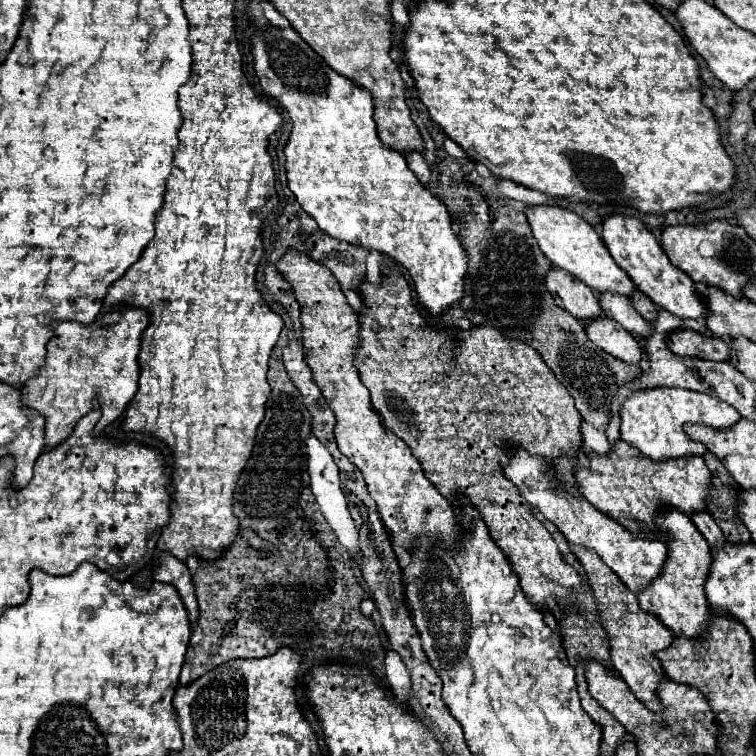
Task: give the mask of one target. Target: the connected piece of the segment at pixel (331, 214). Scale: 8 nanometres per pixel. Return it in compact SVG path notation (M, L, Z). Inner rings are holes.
M268 24L254 32L250 42L254 70L260 78L262 90L276 98L288 110L292 120L292 132L284 146L284 156L288 188L300 206L328 236L378 250L398 260L410 272L420 302L438 318L452 302L458 302L464 296L468 256L450 228L450 214L446 206L424 184L420 184L400 152L380 142L376 122L372 118L374 104L370 92L332 70L290 26L278 28Z

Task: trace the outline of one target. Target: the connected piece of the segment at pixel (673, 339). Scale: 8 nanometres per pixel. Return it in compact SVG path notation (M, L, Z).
M680 328L674 330L668 338L668 348L678 354L678 356L692 356L692 358L704 358L704 360L728 360L730 346L726 340L708 336L708 334L698 334L690 328Z

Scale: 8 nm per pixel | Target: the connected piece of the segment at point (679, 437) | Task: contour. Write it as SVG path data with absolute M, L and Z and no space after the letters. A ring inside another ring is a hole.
M656 388L656 390L636 390L632 392L620 408L620 438L636 446L642 454L652 460L680 458L686 454L704 454L706 448L692 440L684 432L684 424L706 424L712 428L730 428L740 420L740 414L716 396L706 396L702 392L684 388Z

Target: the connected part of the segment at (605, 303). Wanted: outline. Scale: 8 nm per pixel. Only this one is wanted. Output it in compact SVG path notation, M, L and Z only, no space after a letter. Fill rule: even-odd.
M602 292L598 296L598 300L600 300L602 312L606 316L614 318L616 322L620 322L630 334L634 334L636 338L650 336L652 326L634 310L630 298L622 296L622 294L616 294L616 292Z

